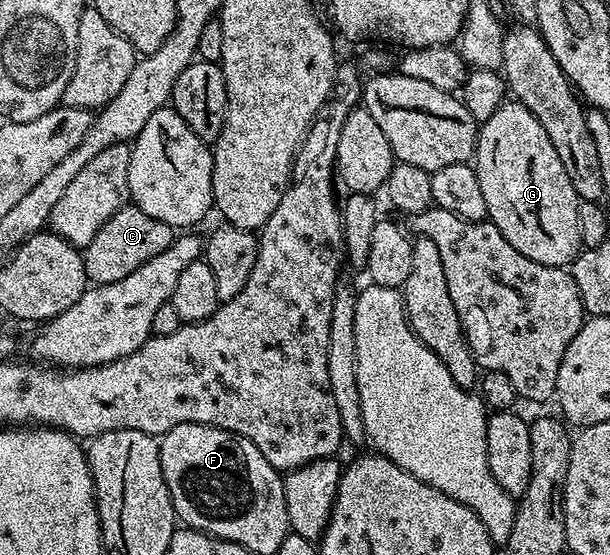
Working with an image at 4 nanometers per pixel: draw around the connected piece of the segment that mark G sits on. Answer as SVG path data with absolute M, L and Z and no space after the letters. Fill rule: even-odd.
M505 102L486 123L479 125L474 167L482 186L482 198L486 198L487 219L502 230L502 238L506 238L518 254L526 254L526 258L542 266L571 265L582 251L578 226L578 206L582 201L574 190L574 182L570 182L570 174L566 174L566 166L562 166L562 158L558 158L558 150L554 150L546 130L542 130L542 124L526 106Z

